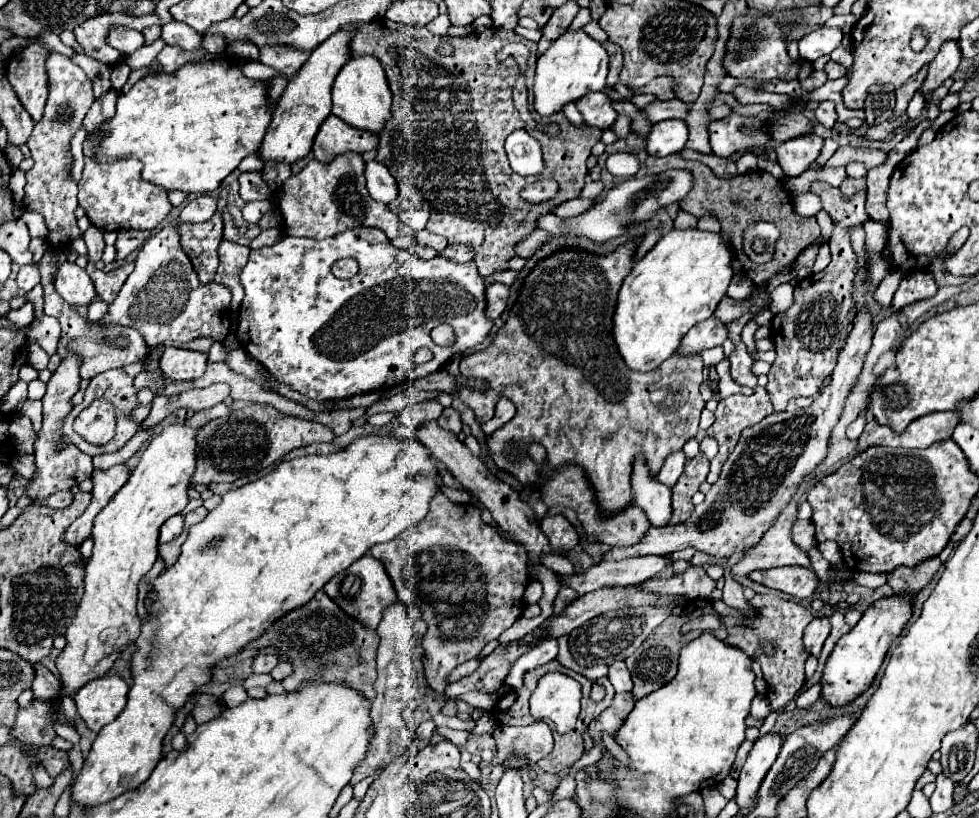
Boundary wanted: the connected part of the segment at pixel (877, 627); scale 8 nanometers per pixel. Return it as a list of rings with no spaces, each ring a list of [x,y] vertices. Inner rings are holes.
[[[894,595],[878,599],[872,607],[868,607],[868,611],[862,615],[858,625],[836,643],[820,679],[820,685],[822,685],[820,693],[830,705],[844,707],[870,687],[870,683],[874,681],[886,657],[888,647],[892,645],[892,641],[900,635],[900,631],[912,617],[910,603],[912,599],[896,599]]]

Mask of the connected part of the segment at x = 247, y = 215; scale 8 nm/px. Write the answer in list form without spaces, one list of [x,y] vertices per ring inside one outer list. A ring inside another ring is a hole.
[[[256,201],[256,203],[246,203],[244,207],[242,207],[242,217],[248,221],[248,223],[258,223],[258,219],[266,213],[266,211],[270,211],[272,209],[272,205],[270,205],[270,201]]]

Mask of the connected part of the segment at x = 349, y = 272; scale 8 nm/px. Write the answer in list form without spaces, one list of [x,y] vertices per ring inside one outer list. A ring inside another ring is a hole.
[[[347,258],[338,260],[331,268],[331,272],[341,279],[349,279],[358,272],[358,264],[356,260]]]

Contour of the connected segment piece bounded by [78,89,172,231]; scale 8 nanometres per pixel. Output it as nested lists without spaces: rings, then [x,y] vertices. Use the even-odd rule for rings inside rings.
[[[114,89],[104,93],[100,99],[94,101],[94,105],[90,107],[90,111],[84,119],[84,129],[86,129],[86,139],[82,143],[84,173],[78,183],[78,187],[80,187],[78,203],[86,211],[92,225],[102,231],[122,231],[122,229],[148,229],[148,231],[152,231],[164,221],[164,217],[172,209],[166,189],[142,179],[142,167],[140,167],[138,159],[120,159],[116,163],[98,163],[94,159],[98,141],[102,137],[100,127],[108,119],[112,119],[116,97],[118,97],[118,93]]]

